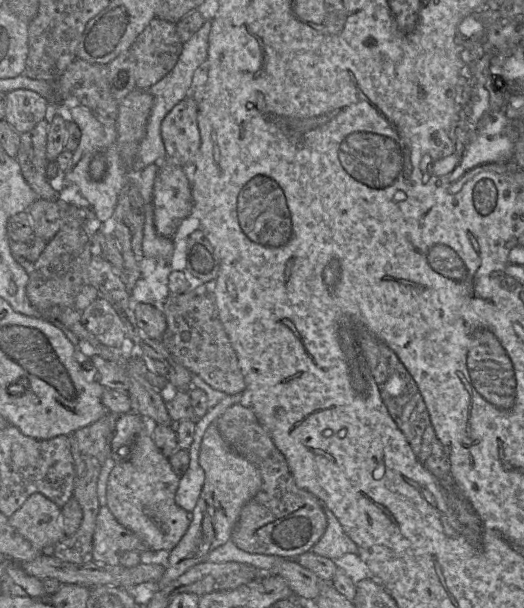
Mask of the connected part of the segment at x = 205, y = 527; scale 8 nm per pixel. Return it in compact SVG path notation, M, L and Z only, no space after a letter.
M215 421L204 433L199 452L199 464L205 474L204 485L192 512L192 521L188 530L167 554L164 573L157 582L158 590L168 586L192 567L206 561L213 550L232 540L232 533L243 507L261 488L262 478L259 470L229 448Z

